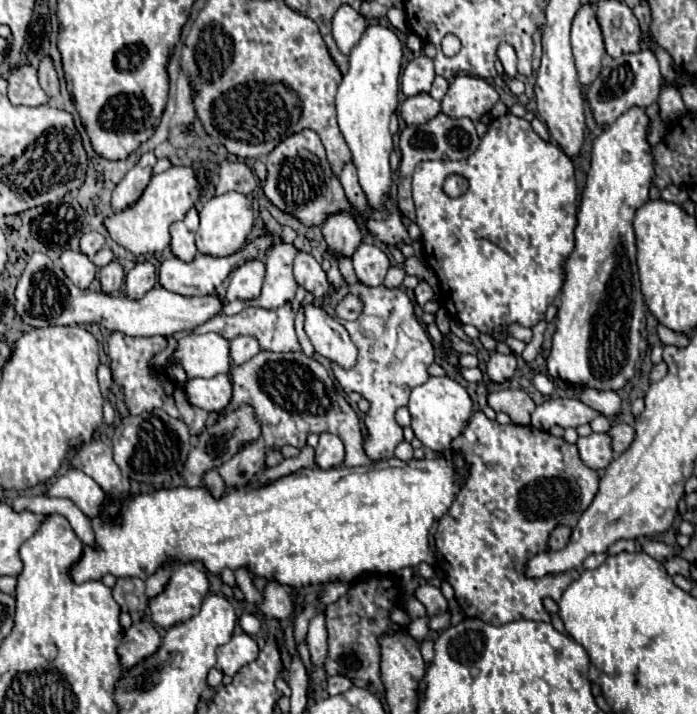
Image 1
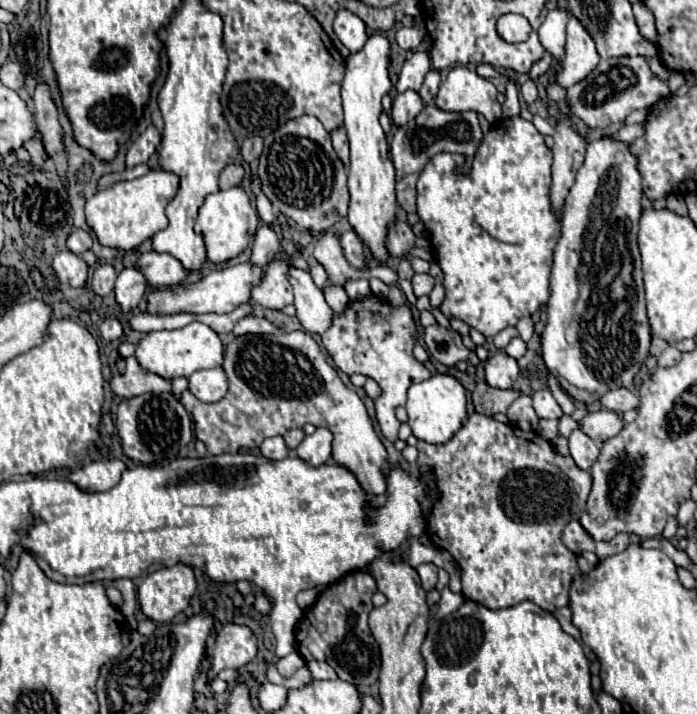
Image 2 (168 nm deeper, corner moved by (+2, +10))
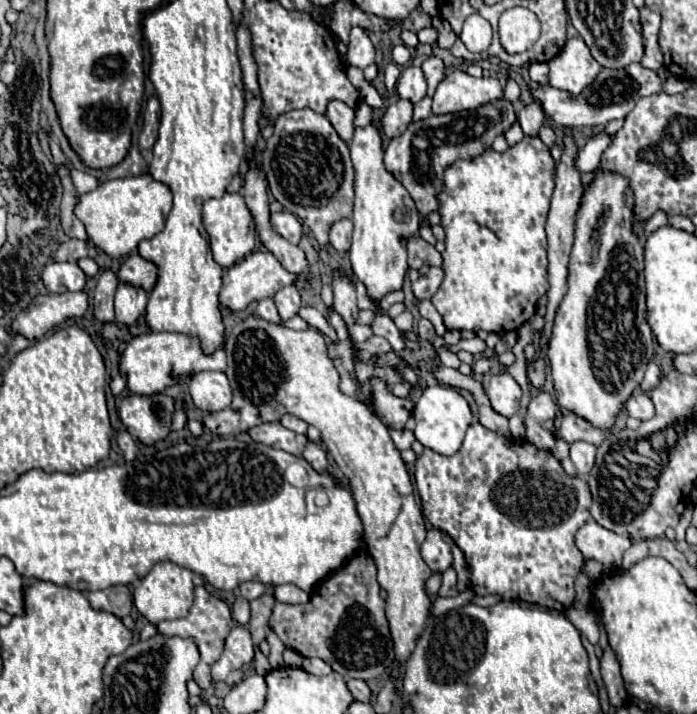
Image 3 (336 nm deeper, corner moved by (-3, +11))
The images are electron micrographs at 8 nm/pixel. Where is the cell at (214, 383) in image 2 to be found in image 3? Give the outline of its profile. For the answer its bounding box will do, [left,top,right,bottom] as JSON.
[189,371,231,413]

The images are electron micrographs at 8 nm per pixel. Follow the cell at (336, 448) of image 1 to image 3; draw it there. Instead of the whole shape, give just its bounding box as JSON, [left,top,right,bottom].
[303,443,327,473]

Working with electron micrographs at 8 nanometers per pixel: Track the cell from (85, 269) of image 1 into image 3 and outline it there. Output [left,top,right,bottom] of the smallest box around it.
[43,261,87,293]

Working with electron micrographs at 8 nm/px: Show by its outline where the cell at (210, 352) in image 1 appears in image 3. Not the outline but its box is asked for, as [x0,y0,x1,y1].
[119,331,227,395]

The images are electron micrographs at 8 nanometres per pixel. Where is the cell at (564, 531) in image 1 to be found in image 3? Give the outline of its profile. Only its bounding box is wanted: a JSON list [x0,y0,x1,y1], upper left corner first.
[575,519,631,569]

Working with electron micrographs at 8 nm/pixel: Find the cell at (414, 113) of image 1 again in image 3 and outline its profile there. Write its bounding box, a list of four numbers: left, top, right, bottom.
[381,101,413,137]

